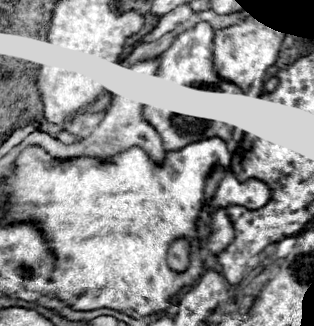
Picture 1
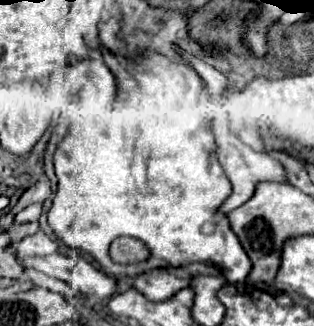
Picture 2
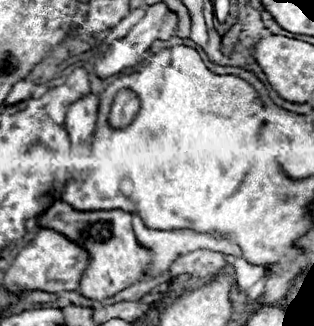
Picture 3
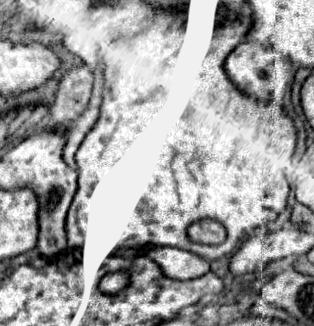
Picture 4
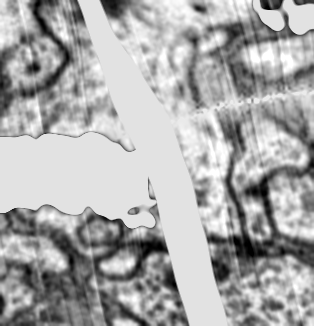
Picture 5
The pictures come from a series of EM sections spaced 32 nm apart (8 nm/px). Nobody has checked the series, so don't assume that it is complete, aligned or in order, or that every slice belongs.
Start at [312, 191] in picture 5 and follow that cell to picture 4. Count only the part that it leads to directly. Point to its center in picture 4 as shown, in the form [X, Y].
[8, 226]

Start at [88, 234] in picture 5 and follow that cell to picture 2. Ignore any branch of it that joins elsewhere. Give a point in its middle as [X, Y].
[128, 251]

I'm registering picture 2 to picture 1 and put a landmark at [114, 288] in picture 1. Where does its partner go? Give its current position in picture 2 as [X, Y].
[76, 190]

